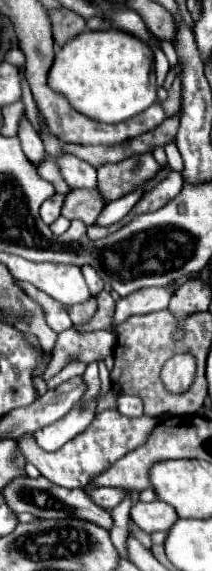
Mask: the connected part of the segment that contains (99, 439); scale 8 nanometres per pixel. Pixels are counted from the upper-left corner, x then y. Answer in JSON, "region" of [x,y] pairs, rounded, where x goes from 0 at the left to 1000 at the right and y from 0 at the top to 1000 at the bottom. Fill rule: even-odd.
{"region":[[[495,716],[476,723],[448,727],[448,734],[429,737],[429,744],[373,758],[363,765],[344,765],[344,772],[316,772],[278,790],[259,793],[222,793],[203,790],[156,758],[118,758],[80,769],[90,783],[99,783],[99,793],[118,800],[127,811],[165,814],[203,835],[222,835],[231,842],[250,842],[259,849],[288,849],[288,853],[316,853],[316,856],[401,856],[439,846],[439,839],[458,832],[476,832],[486,825],[505,825],[552,804],[571,804],[580,797],[637,790],[646,783],[684,779],[712,755],[731,751],[731,744],[759,737],[769,730],[693,730],[693,727],[665,727],[665,730],[590,730],[571,727],[552,716]]]}

